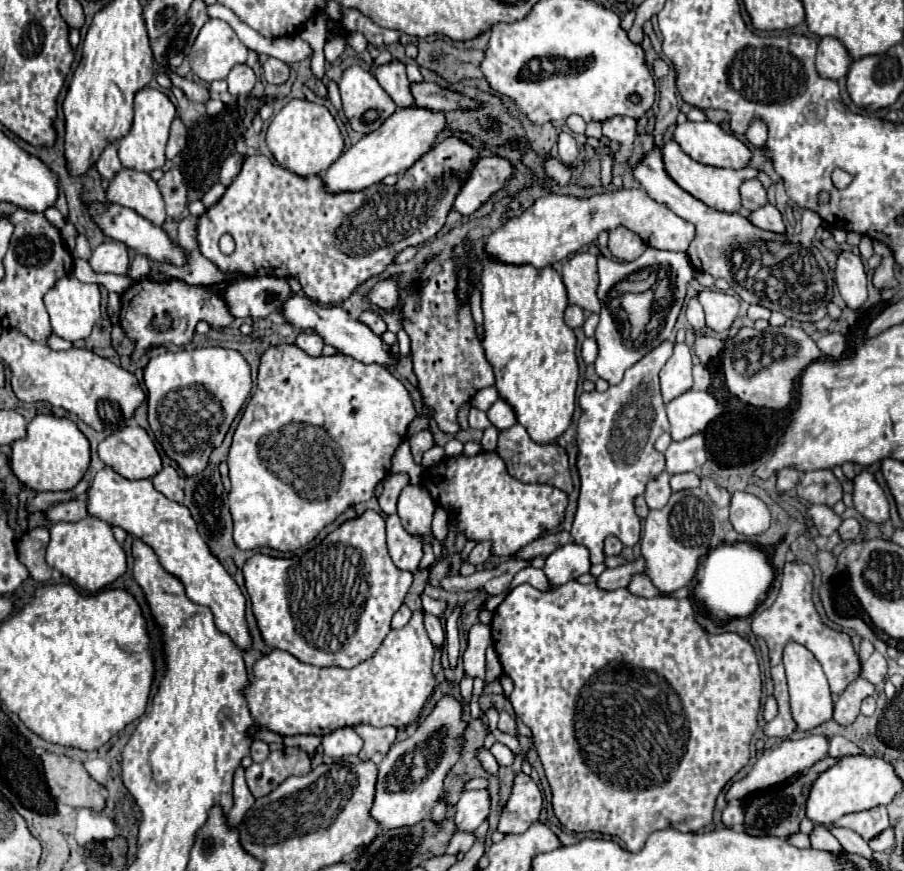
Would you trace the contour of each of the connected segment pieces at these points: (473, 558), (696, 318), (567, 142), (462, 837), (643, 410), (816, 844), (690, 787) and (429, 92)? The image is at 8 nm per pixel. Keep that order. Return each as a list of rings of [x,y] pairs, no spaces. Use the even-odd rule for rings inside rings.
[[[485,541],[485,543],[475,545],[475,549],[469,553],[467,563],[471,563],[471,565],[481,565],[481,563],[485,563],[489,557],[491,557],[491,543]]]
[[[695,297],[689,299],[687,303],[687,321],[693,325],[697,335],[703,335],[705,329],[705,317],[703,317],[703,307],[699,305],[699,301]]]
[[[559,133],[559,137],[557,137],[557,147],[559,147],[559,159],[563,161],[563,163],[567,163],[567,165],[573,165],[573,163],[577,163],[577,159],[579,159],[579,145],[577,145],[577,141],[573,139],[573,135],[569,135],[569,133]]]
[[[455,833],[449,843],[447,843],[447,849],[445,853],[447,855],[457,855],[457,853],[467,853],[471,849],[471,845],[475,843],[475,837],[473,833]]]
[[[663,341],[657,347],[653,347],[645,357],[641,357],[633,367],[625,371],[625,377],[619,385],[609,387],[605,393],[591,391],[583,393],[579,397],[579,407],[583,415],[577,423],[577,471],[581,479],[579,487],[579,501],[577,501],[577,513],[571,527],[573,543],[585,545],[591,555],[591,563],[603,563],[603,541],[607,535],[619,537],[619,541],[627,547],[633,547],[639,543],[641,533],[641,519],[637,517],[633,509],[633,501],[637,495],[645,493],[645,485],[651,479],[657,479],[665,471],[665,457],[655,451],[653,443],[657,437],[665,431],[669,431],[669,421],[665,415],[665,405],[661,401],[659,393],[659,371],[667,363],[667,359],[673,353],[673,343]]]
[[[815,825],[813,833],[809,835],[811,837],[811,847],[813,849],[821,849],[821,851],[829,851],[833,855],[841,855],[843,853],[843,847],[841,843],[831,835],[831,831],[823,825]]]
[[[569,581],[561,587],[551,587],[551,591],[547,593],[537,591],[531,585],[515,587],[493,611],[491,633],[503,673],[511,675],[515,683],[509,701],[517,717],[533,733],[533,745],[545,767],[545,775],[553,791],[553,811],[565,829],[575,833],[597,831],[603,835],[619,837],[627,845],[627,851],[635,853],[641,851],[641,847],[653,831],[665,829],[667,823],[669,827],[681,833],[693,833],[707,827],[713,821],[715,801],[719,793],[749,763],[749,745],[757,729],[757,713],[761,707],[761,671],[749,641],[745,641],[737,633],[705,633],[693,617],[689,597],[645,599],[629,593],[629,589],[601,591],[595,583],[581,585],[577,581]]]
[[[411,83],[411,91],[413,91],[413,97],[417,101],[419,107],[425,107],[429,111],[445,111],[445,109],[469,109],[473,107],[475,103],[467,97],[461,97],[453,91],[447,91],[447,89],[441,89],[437,87],[435,83]]]

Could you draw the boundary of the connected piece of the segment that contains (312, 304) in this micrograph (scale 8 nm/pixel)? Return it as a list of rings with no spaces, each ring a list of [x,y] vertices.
[[[291,293],[281,305],[281,313],[291,327],[295,327],[299,331],[307,331],[307,329],[315,331],[317,335],[321,335],[321,339],[327,345],[335,347],[343,355],[351,355],[363,363],[379,363],[379,365],[393,365],[395,363],[391,353],[385,351],[381,337],[377,337],[367,325],[353,321],[353,319],[347,319],[347,311],[343,311],[341,307],[323,307],[305,295]]]

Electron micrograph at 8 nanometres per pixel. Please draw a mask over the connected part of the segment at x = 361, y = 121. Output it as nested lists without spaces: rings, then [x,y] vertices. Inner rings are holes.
[[[359,65],[347,67],[337,85],[343,99],[343,111],[351,127],[361,135],[375,131],[395,113],[395,105],[377,79],[373,79],[373,73]]]

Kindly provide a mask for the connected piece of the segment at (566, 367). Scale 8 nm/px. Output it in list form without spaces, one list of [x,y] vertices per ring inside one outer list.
[[[483,257],[481,261],[481,299],[485,315],[483,349],[495,373],[495,389],[499,397],[511,405],[517,423],[521,423],[535,443],[547,445],[561,437],[571,425],[575,411],[575,389],[579,365],[575,355],[575,335],[563,321],[567,307],[567,291],[553,267],[535,269],[531,265],[505,265]]]

